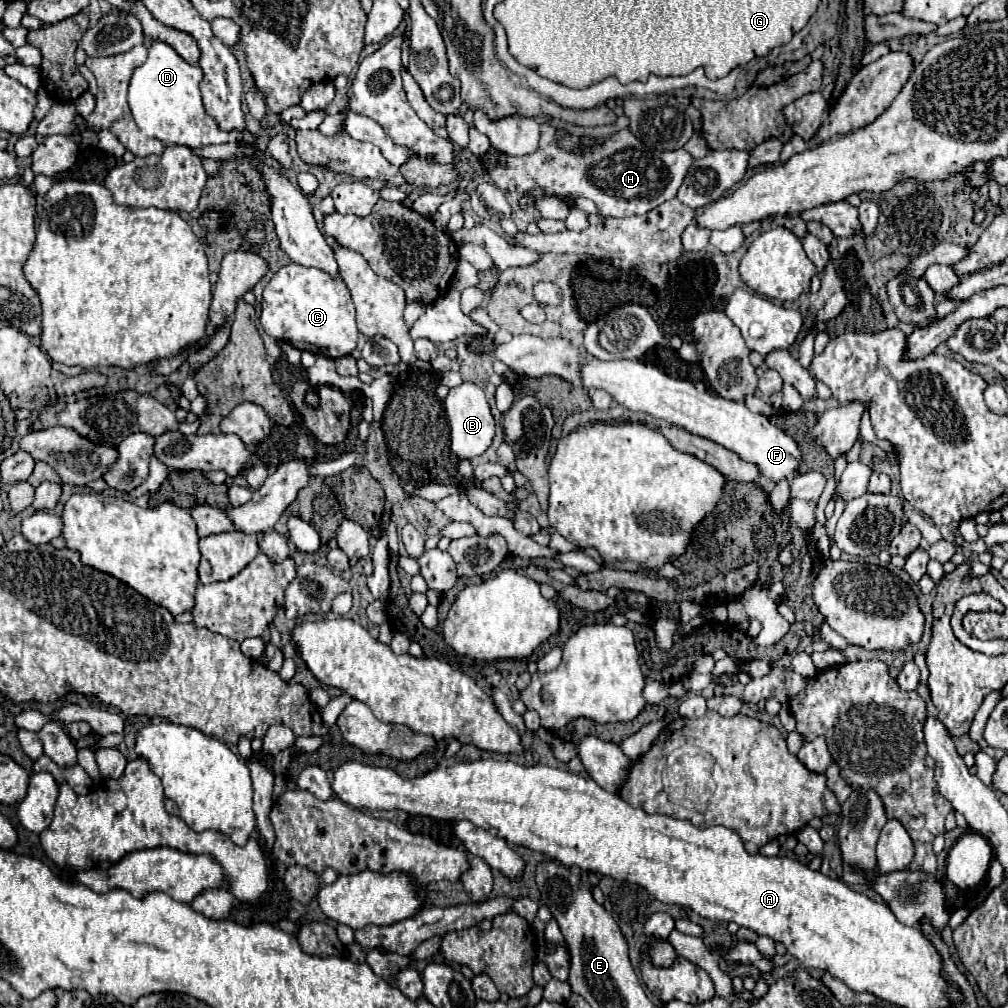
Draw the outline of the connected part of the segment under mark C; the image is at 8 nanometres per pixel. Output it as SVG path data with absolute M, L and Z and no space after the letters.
M301 264L283 266L265 286L261 308L261 326L275 340L327 358L341 358L357 348L355 306L347 284L337 274L331 276L319 268Z

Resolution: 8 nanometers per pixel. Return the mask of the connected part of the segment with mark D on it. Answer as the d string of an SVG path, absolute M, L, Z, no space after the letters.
M153 42L147 60L135 68L129 84L129 106L137 126L151 138L165 142L165 146L203 148L207 144L223 144L235 140L255 142L255 136L245 132L221 132L211 116L205 114L201 104L199 82L203 72L199 66L185 62L169 44Z

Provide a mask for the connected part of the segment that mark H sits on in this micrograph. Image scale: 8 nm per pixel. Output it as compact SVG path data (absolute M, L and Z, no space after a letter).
M543 124L541 128L543 136L539 140L539 148L533 154L521 158L507 156L505 168L489 170L493 182L501 190L529 192L531 188L543 188L547 194L583 196L597 204L601 216L625 218L645 214L655 206L675 198L693 162L693 156L687 150L657 152L647 148L633 136L629 128L605 140L603 148L595 148L591 152L567 152L559 146L559 140L563 138L561 132L549 124Z

